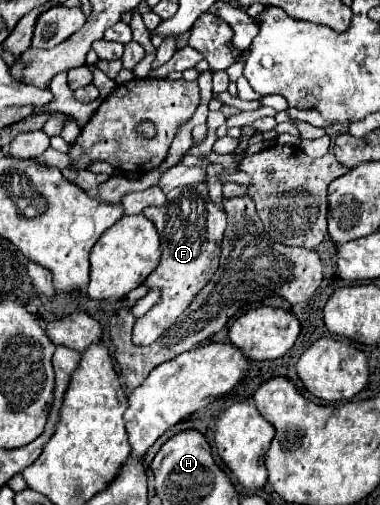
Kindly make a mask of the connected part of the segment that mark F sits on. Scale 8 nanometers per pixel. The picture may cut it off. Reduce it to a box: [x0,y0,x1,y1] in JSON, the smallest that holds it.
[132,183,226,345]

